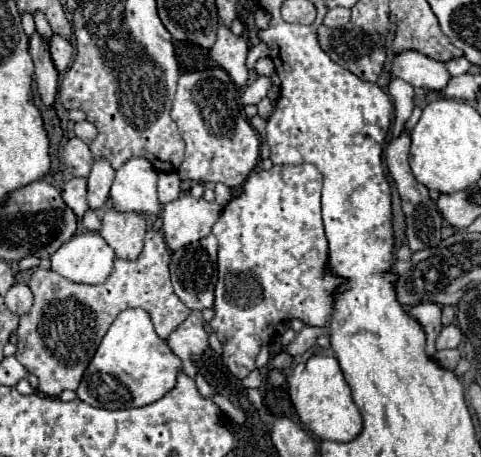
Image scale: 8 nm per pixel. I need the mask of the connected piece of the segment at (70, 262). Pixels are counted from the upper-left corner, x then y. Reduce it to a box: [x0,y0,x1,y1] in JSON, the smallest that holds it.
[52,233,114,283]

